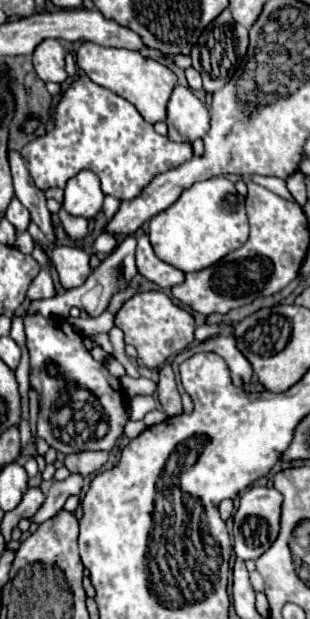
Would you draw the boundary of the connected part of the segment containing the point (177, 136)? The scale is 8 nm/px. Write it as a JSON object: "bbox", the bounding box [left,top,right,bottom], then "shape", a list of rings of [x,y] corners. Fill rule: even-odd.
{"bbox":[168,86,210,142],"shape":[[[176,86],[168,102],[168,138],[174,142],[194,142],[210,128],[208,108],[192,94],[190,88]]]}

